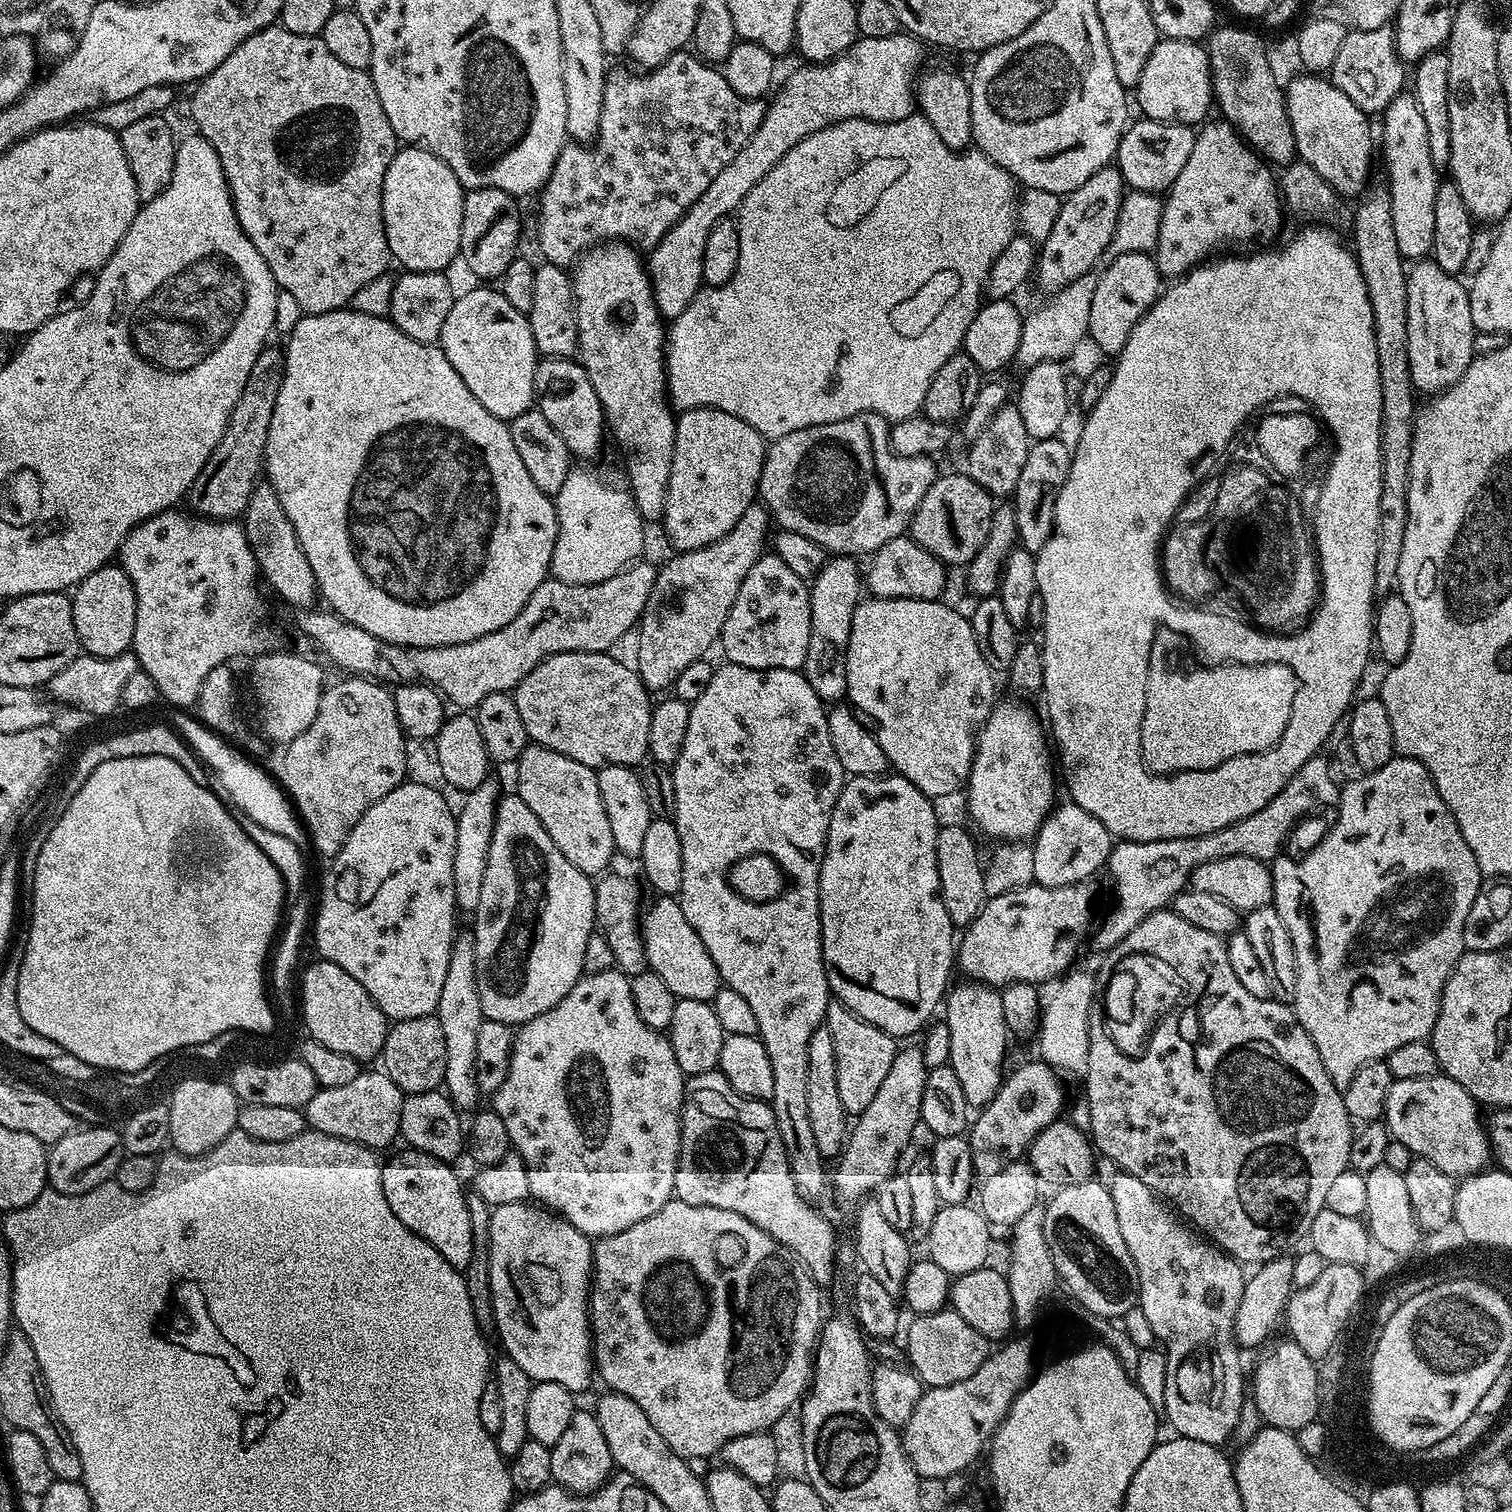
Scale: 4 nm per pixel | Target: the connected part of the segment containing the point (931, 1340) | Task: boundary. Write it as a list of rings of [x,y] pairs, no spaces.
[[[941,1310],[934,1313],[917,1315],[916,1321],[908,1328],[908,1360],[911,1371],[920,1377],[921,1385],[928,1388],[950,1386],[968,1378],[980,1366],[990,1353],[990,1341],[966,1318],[957,1312]]]

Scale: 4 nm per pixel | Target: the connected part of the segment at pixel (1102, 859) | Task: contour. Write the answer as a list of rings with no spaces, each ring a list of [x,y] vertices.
[[[1071,802],[1062,804],[1053,807],[1048,813],[1031,845],[1034,854],[1034,881],[1047,888],[1091,881],[1091,876],[1107,865],[1108,856],[1114,847],[1114,837],[1106,830],[1106,826],[1102,826],[1102,822],[1098,822],[1098,818],[1094,818],[1094,814],[1086,814],[1086,810]]]

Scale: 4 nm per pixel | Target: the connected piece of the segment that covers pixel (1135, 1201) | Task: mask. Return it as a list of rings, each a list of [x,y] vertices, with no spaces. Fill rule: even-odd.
[[[1117,1171],[1115,1175],[1112,1181],[1107,1181],[1106,1187],[1110,1198],[1114,1198],[1114,1214],[1118,1214],[1118,1226],[1122,1229],[1122,1239],[1126,1241],[1126,1250],[1130,1250],[1130,1258],[1134,1258],[1138,1270],[1138,1310],[1144,1315],[1146,1328],[1162,1343],[1168,1344],[1163,1415],[1168,1415],[1177,1437],[1223,1445],[1228,1432],[1237,1431],[1240,1410],[1246,1400],[1246,1372],[1244,1376],[1244,1368],[1240,1365],[1242,1352],[1232,1332],[1246,1281],[1245,1269],[1241,1261],[1233,1260],[1228,1253],[1197,1235],[1161,1197],[1150,1190],[1150,1186],[1146,1186],[1146,1182],[1138,1182],[1138,1178],[1129,1172]]]

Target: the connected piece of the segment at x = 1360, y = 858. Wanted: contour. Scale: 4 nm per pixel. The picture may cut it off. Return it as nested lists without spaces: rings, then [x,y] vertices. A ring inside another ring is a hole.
[[[1397,755],[1386,766],[1373,772],[1357,775],[1357,780],[1346,783],[1340,789],[1340,802],[1336,821],[1332,829],[1321,838],[1301,860],[1291,860],[1287,854],[1281,854],[1271,861],[1272,870],[1272,904],[1278,910],[1282,922],[1286,922],[1286,930],[1290,934],[1290,942],[1296,951],[1296,969],[1298,970],[1298,986],[1294,1011],[1298,1022],[1310,1034],[1318,1054],[1322,1058],[1322,1066],[1326,1066],[1326,1074],[1330,1074],[1330,1082],[1343,1090],[1350,1086],[1350,1078],[1375,1060],[1384,1060],[1398,1046],[1406,1046],[1406,1042],[1427,1041],[1434,1030],[1434,1022],[1438,1018],[1440,1000],[1444,996],[1444,987],[1454,970],[1454,966],[1464,955],[1464,927],[1470,914],[1470,906],[1474,906],[1474,898],[1482,883],[1482,873],[1470,846],[1466,846],[1466,838],[1458,830],[1458,822],[1454,822],[1454,814],[1442,802],[1438,790],[1434,786],[1432,776],[1422,762],[1409,756]]]

